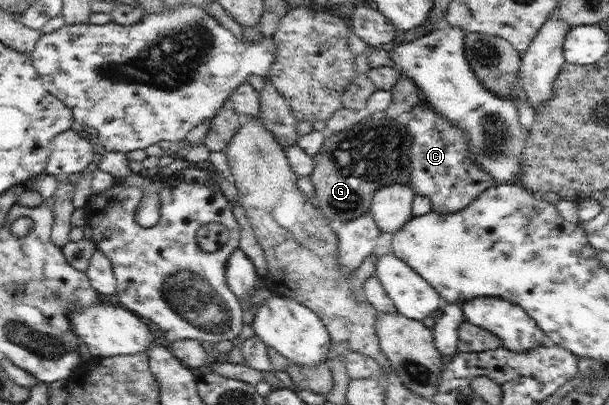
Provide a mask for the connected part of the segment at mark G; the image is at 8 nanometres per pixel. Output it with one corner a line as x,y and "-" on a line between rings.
367,114
357,121
349,129
327,134
327,139
322,149
313,157
314,171
311,181
316,193
315,207
326,219
337,218
342,222
356,219
366,212
371,212
370,206
376,190
390,184
410,183
410,146
411,136
408,129
396,119
390,119
388,115

